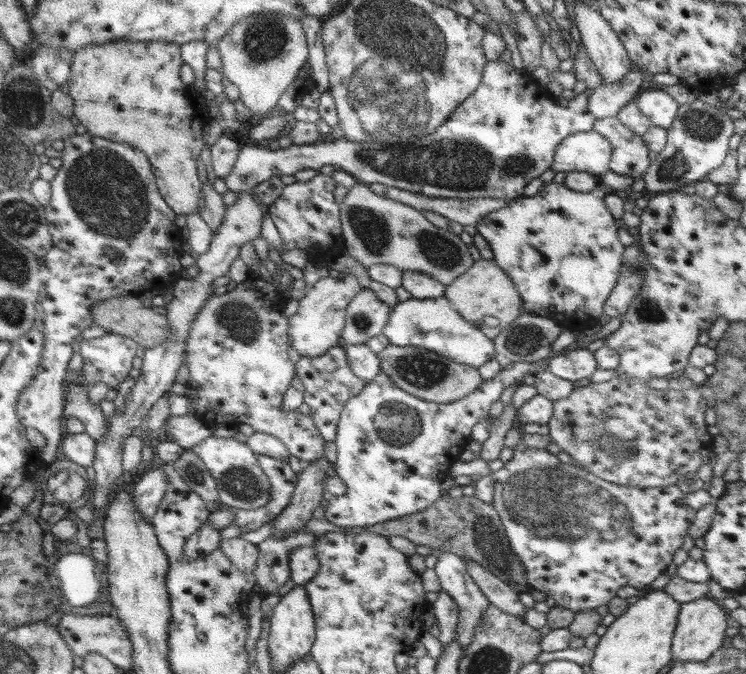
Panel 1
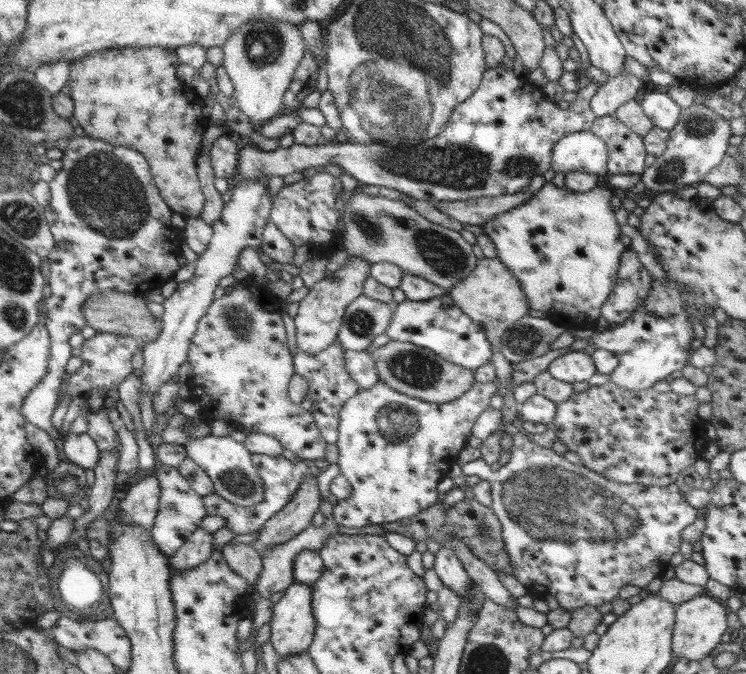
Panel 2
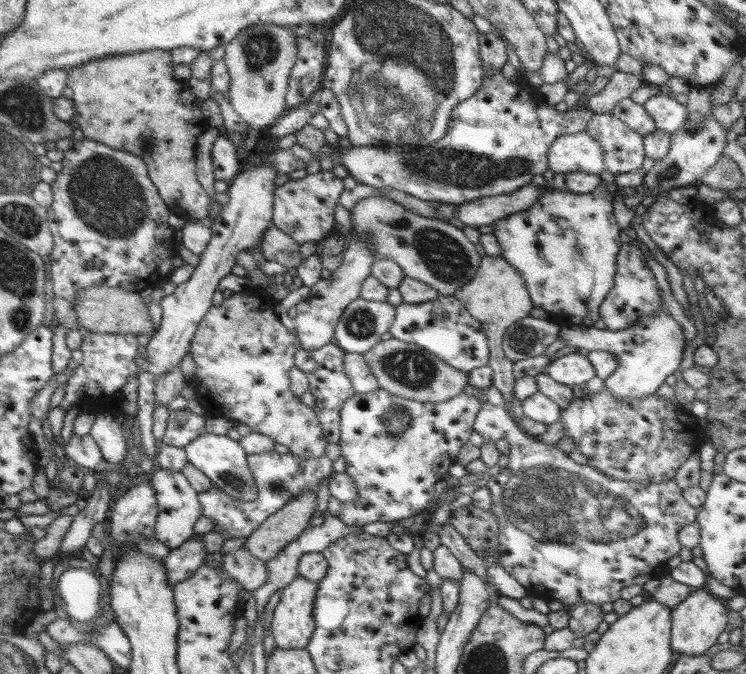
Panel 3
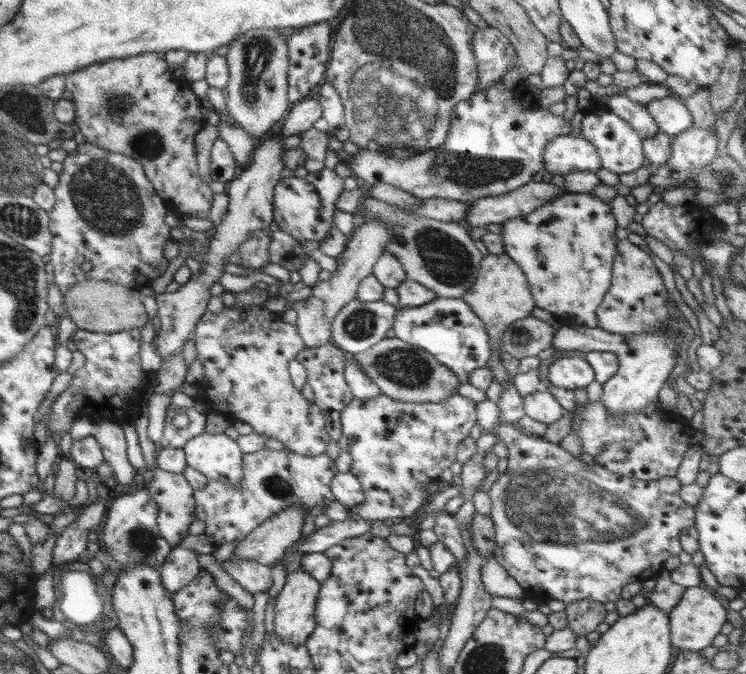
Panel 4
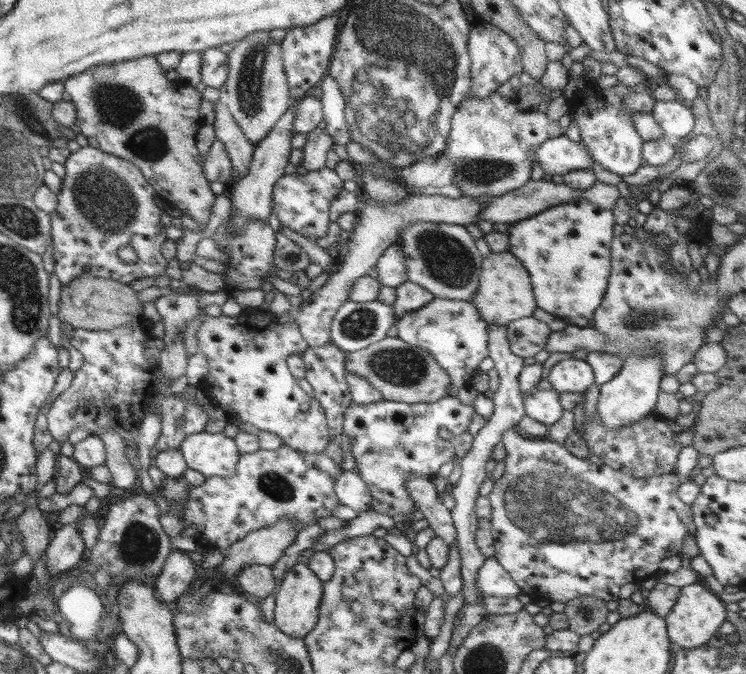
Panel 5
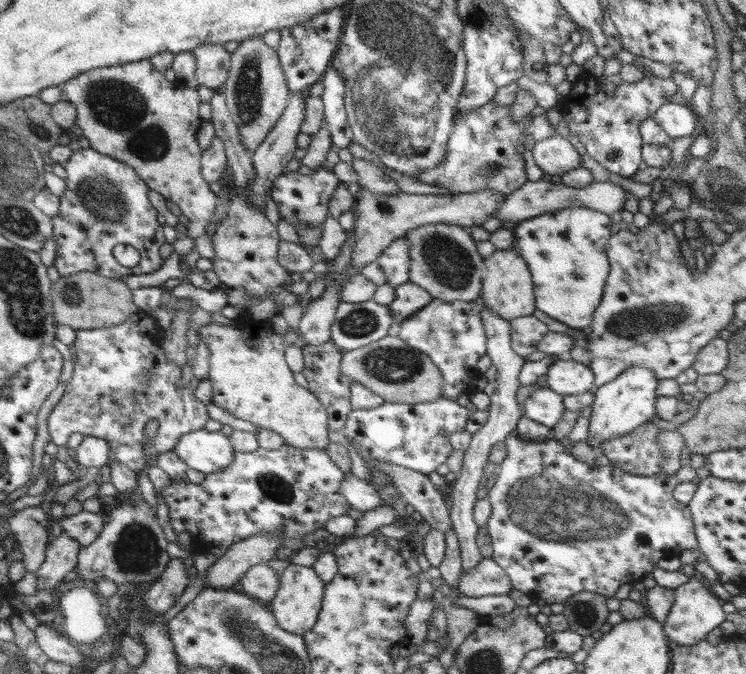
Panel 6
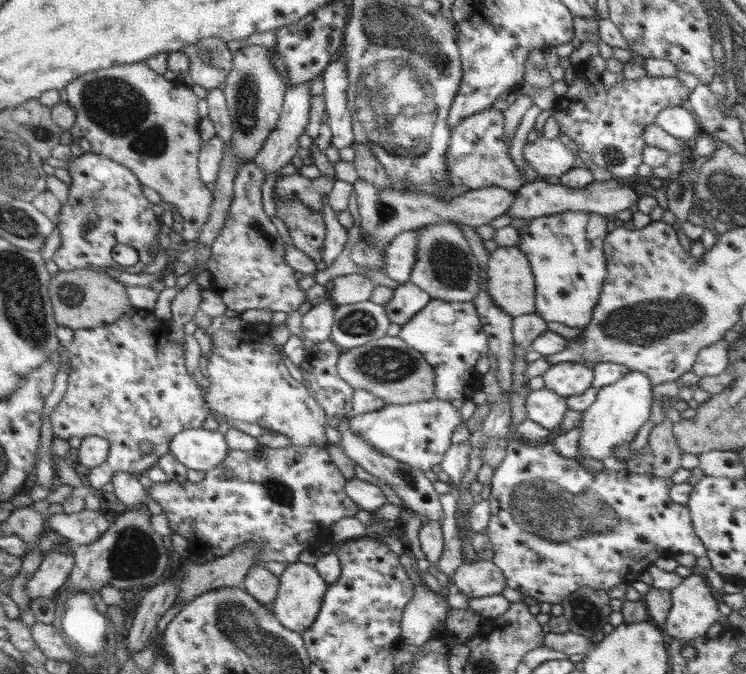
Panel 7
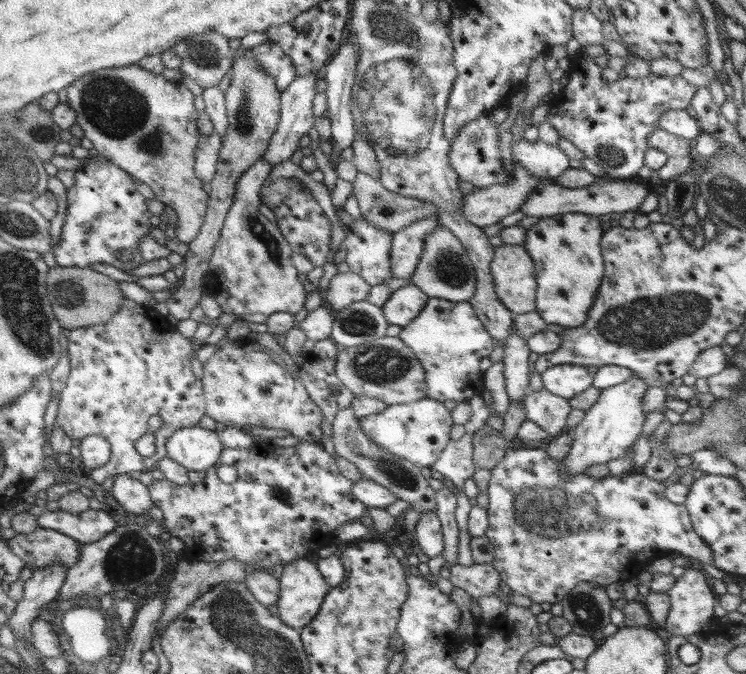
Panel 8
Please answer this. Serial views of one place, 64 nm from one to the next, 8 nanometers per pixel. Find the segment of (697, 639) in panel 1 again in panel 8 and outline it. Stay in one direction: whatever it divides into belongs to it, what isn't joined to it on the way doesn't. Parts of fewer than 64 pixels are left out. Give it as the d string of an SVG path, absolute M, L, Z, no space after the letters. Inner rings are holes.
M690 565L686 567L686 571L676 579L674 587L667 592L670 598L670 610L665 620L664 630L669 634L676 636L688 637L707 630L709 621L716 621L714 616L714 604L718 597L715 592L710 590L706 576L702 573L702 569Z

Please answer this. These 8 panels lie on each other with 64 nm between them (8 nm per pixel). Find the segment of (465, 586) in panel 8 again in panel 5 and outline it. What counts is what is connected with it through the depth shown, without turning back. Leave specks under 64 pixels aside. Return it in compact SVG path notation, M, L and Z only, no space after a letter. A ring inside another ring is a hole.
M493 556L485 559L484 564L478 569L475 590L484 597L516 597L521 592L510 574Z

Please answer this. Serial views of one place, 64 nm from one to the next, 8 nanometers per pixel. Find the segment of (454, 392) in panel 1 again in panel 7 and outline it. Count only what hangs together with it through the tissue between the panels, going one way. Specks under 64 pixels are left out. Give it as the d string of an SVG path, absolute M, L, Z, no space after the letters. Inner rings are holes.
M384 336L357 348L341 350L337 374L353 390L366 390L387 404L403 405L435 398L430 366L422 355L396 336Z

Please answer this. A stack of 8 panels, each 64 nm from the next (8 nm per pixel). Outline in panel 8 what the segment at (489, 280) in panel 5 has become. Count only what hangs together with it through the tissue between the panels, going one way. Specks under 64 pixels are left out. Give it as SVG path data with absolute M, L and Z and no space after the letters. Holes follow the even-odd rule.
M503 243L497 246L490 262L490 273L498 299L514 316L535 311L534 261L524 245Z

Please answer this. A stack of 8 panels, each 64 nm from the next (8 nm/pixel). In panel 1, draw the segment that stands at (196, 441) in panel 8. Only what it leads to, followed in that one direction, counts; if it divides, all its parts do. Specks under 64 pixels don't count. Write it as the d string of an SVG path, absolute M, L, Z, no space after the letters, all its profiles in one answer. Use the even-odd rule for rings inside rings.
M213 435L191 449L197 455L212 478L216 480L216 490L220 502L228 507L244 510L260 508L270 501L270 480L260 470L258 458L245 443L237 442L235 438L216 438Z

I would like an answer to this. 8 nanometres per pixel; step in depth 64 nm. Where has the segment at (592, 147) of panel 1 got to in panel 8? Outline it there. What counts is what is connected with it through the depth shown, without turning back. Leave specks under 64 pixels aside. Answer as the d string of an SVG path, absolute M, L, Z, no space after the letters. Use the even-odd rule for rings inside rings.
M522 138L512 141L511 155L514 164L520 164L528 174L536 178L556 178L564 172L569 165L569 158L558 144L546 144L538 139L529 142Z

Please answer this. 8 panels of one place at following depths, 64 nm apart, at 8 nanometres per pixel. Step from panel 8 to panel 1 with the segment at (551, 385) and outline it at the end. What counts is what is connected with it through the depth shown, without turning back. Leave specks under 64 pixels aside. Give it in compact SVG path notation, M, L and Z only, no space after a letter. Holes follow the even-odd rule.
M579 348L550 359L547 371L574 383L584 378L590 379L597 368L594 355L586 348Z

